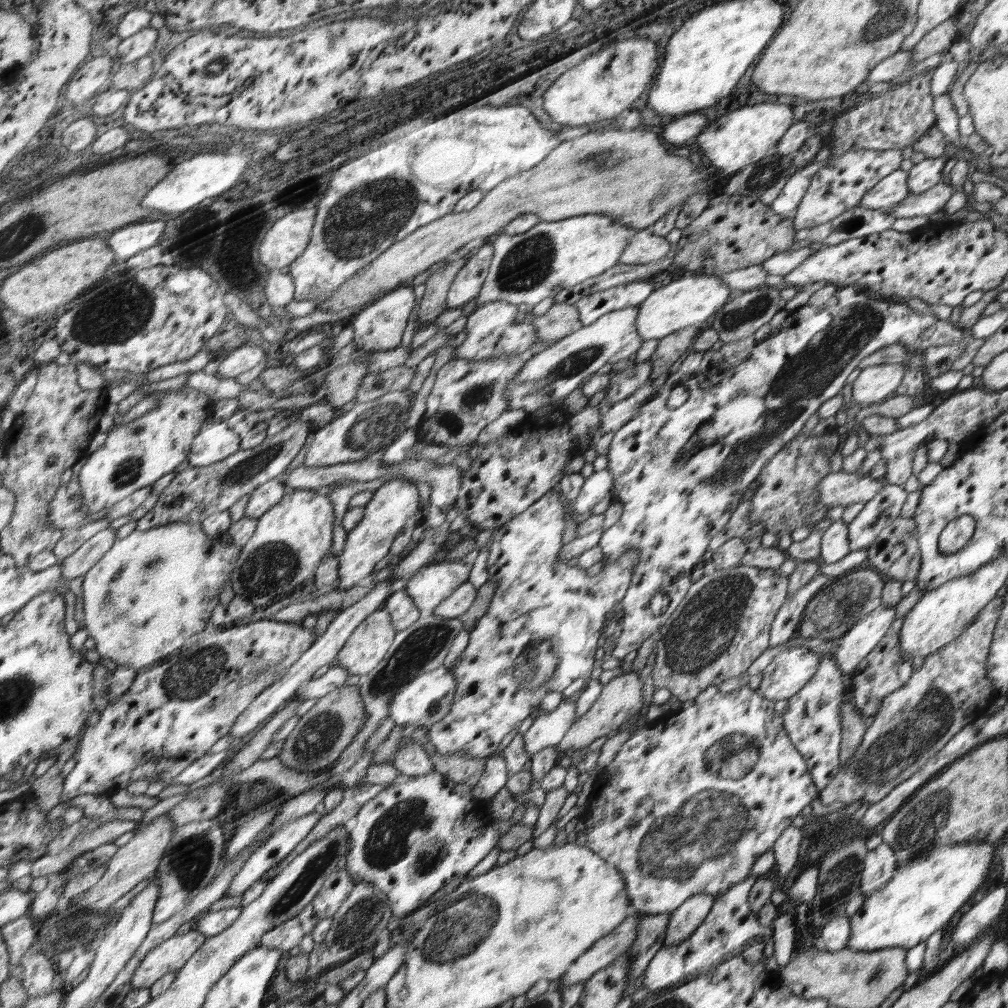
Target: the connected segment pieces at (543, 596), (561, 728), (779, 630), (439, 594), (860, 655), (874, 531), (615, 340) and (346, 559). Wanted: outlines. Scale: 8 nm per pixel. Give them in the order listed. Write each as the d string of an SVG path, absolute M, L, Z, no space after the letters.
M556 488L554 492L547 492L547 494L542 496L541 499L538 499L532 507L527 508L526 511L521 512L520 515L508 521L504 527L496 529L492 533L493 542L488 550L489 556L486 561L486 572L489 574L489 581L496 582L496 591L494 592L494 596L492 596L486 613L469 629L469 641L466 648L463 650L463 654L458 657L458 660L456 660L450 668L448 668L455 678L453 703L450 710L446 713L446 718L438 724L434 724L434 727L429 730L430 745L432 745L440 755L450 757L450 755L454 755L454 753L464 751L469 758L486 759L486 757L496 753L498 746L500 746L500 742L502 742L502 738L504 738L510 730L516 730L516 728L520 726L522 720L528 721L528 714L530 714L534 708L540 706L542 698L544 698L548 692L562 692L562 690L568 688L578 676L583 676L583 678L586 679L588 678L588 674L591 674L590 670L592 670L592 664L596 662L596 660L594 660L594 654L582 656L582 660L580 660L580 656L566 656L566 662L564 662L556 652L552 641L546 640L546 636L556 636L556 634L558 634L558 626L568 618L568 614L570 614L572 610L578 610L580 616L586 616L586 618L588 618L588 632L580 632L580 634L586 638L586 642L580 644L580 646L582 646L580 650L596 650L598 638L600 638L600 630L604 628L606 614L614 608L616 602L620 602L620 600L624 598L624 592L629 590L633 575L635 574L635 569L639 564L639 552L634 549L626 549L621 558L607 564L598 574L590 577L584 569L578 568L576 565L569 567L564 564L564 562L558 562L559 554L561 554L563 548L562 542L560 542L560 540L562 540L562 530L564 530L564 508L562 508L560 494L558 494L558 489Z
M563 699L551 712L541 712L528 722L524 734L524 750L528 757L536 755L546 747L556 747L577 721L576 702Z
M818 573L794 595L785 598L770 627L769 645L771 647L782 645L797 635L806 605L818 591L827 586L827 580L827 576Z
M442 561L423 566L416 574L400 584L419 608L420 614L431 612L448 598L458 586L468 581L473 562Z
M880 604L840 637L840 644L832 656L844 674L852 673L872 653L890 628L895 614L895 607Z
M887 484L865 503L856 518L847 524L851 552L869 548L880 531L901 515L907 495L903 486Z
M640 306L627 307L600 316L596 323L578 326L564 338L546 347L534 356L530 355L522 372L506 386L507 410L523 408L529 414L550 404L565 399L576 388L581 388L604 364L613 365L628 359L637 352L644 342L637 331L637 320L641 314Z
M400 479L390 481L372 493L372 498L364 507L362 520L347 534L342 556L339 557L338 578L335 590L349 590L357 586L362 578L372 574L376 562L380 562L406 520L422 509L424 503L418 497L418 489L413 482Z

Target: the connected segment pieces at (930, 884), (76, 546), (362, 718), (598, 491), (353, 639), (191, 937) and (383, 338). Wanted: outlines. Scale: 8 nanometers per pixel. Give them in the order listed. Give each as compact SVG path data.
M972 841L956 845L937 846L933 851L906 866L900 867L890 880L877 891L865 896L863 907L849 918L850 936L847 948L856 951L875 951L888 947L912 948L926 941L930 934L951 922L950 916L959 914L964 904L978 892L978 888L988 882L990 866L992 866L994 848L988 842Z
M112 520L94 521L72 530L65 531L65 536L53 550L58 556L59 563L64 563L72 554L80 550L88 540L94 538L99 532L108 529Z
M344 685L319 698L318 702L300 718L296 728L278 754L284 768L298 773L325 773L337 763L338 757L350 748L352 740L364 729L366 723L365 703L358 685Z
M608 469L593 472L585 478L580 494L572 502L576 514L588 512L606 496L612 495L613 483L613 474Z
M383 607L376 609L347 638L336 656L338 664L350 676L368 674L384 658L396 633L391 614Z
M190 931L176 935L155 948L135 970L132 981L134 990L152 988L170 972L184 968L188 961L201 950L210 936L202 931Z
M398 287L386 293L378 300L370 303L352 317L349 324L354 330L353 346L357 350L388 352L396 349L401 344L402 335L407 326L407 317L416 304L416 296L412 287Z

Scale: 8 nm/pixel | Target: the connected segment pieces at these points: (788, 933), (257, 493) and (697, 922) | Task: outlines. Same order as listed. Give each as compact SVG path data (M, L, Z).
M785 913L775 917L770 931L770 935L775 942L773 956L778 963L778 971L792 960L794 954L794 942L796 942L796 922L795 917Z
M277 478L261 484L249 494L244 516L260 518L266 510L278 504L278 501L289 491L287 486Z
M701 892L695 894L674 910L668 921L663 947L680 944L702 924L714 904L715 897Z

